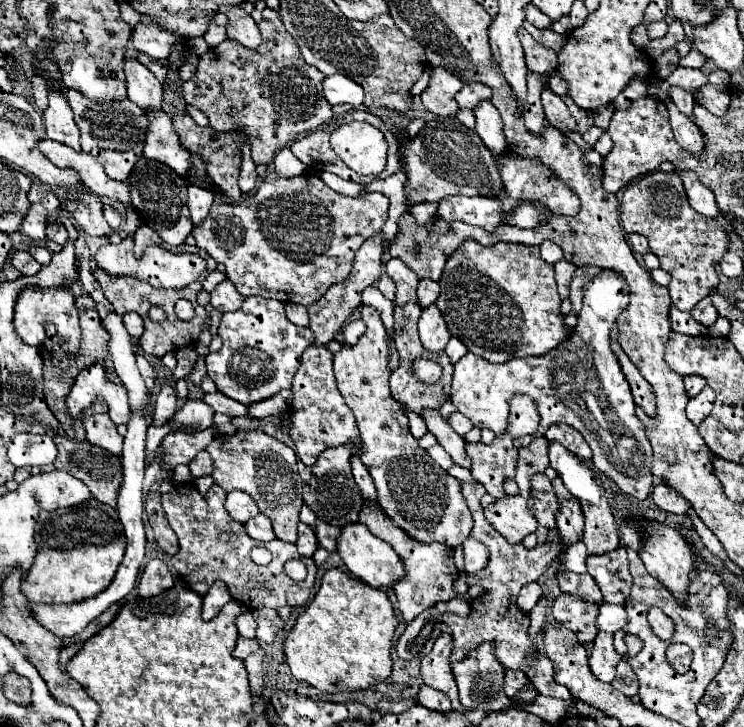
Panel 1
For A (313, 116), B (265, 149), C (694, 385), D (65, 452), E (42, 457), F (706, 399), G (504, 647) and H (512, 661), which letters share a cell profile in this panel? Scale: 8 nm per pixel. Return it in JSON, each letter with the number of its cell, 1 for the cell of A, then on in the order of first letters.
{"A":1,"B":1,"C":2,"D":3,"E":4,"F":5,"G":6,"H":6}

